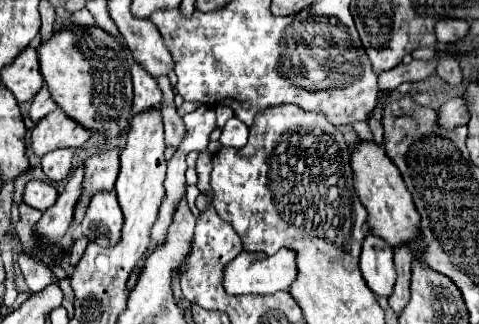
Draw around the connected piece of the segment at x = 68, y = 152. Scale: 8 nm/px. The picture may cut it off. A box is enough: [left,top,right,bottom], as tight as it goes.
[41,148,73,182]

